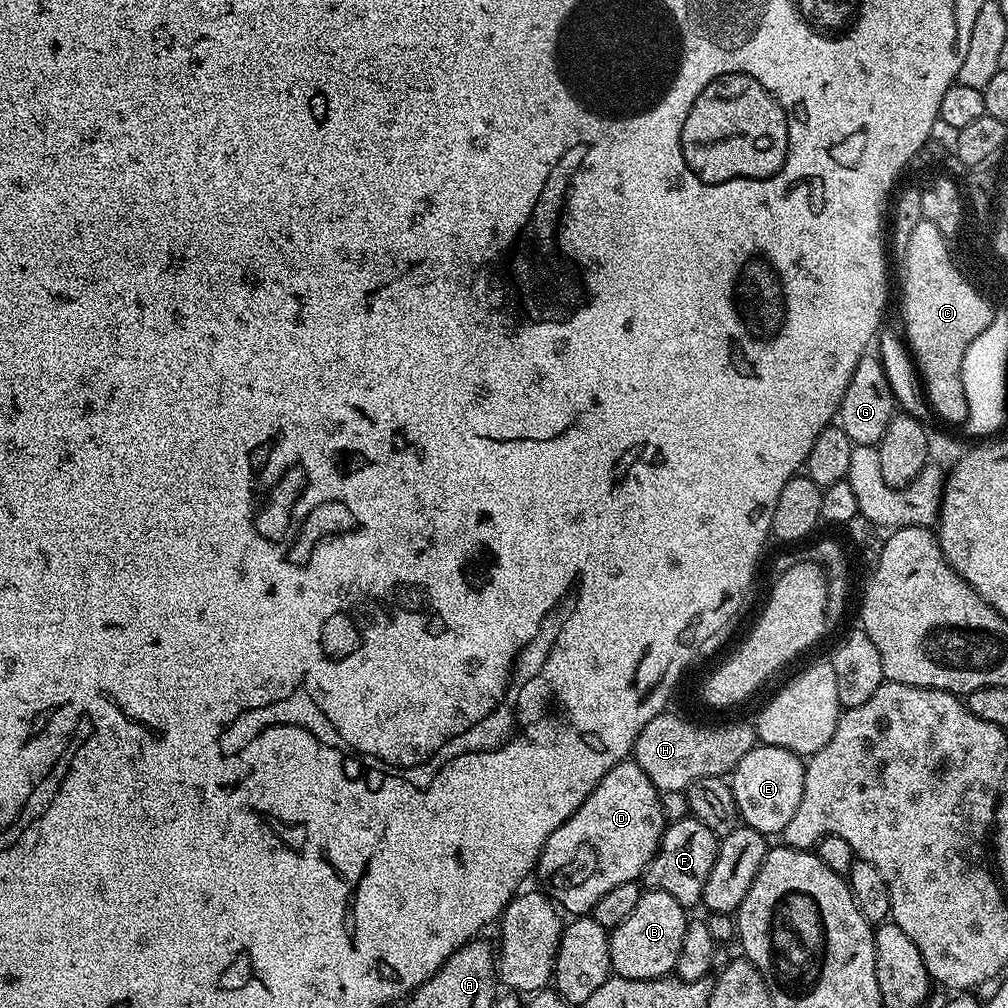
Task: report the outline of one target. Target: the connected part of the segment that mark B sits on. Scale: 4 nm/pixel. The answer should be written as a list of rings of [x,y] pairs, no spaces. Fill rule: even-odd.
[[[645,891],[638,898],[638,906],[634,906],[630,918],[626,918],[622,926],[611,929],[608,941],[613,973],[631,980],[658,980],[669,975],[678,962],[688,921],[686,909],[670,898],[670,894]]]

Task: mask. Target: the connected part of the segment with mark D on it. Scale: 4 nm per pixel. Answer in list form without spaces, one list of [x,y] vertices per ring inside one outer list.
[[[635,759],[623,760],[609,770],[586,798],[586,802],[582,802],[582,806],[578,806],[578,810],[574,810],[574,814],[566,818],[566,822],[562,822],[562,826],[558,826],[558,830],[554,830],[550,838],[546,838],[546,846],[542,850],[538,865],[538,876],[540,872],[540,880],[544,883],[543,891],[565,913],[572,912],[568,914],[578,917],[591,913],[598,898],[614,890],[614,886],[622,886],[622,882],[631,880],[639,881],[654,854],[660,849],[660,839],[664,837],[666,821],[660,805],[661,795]]]

